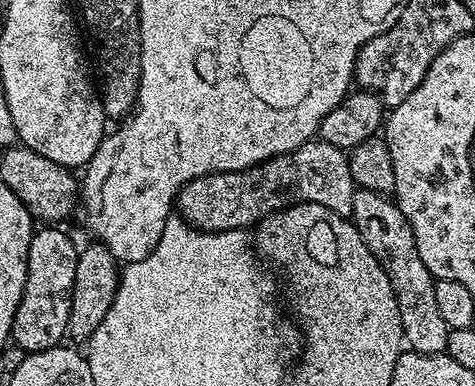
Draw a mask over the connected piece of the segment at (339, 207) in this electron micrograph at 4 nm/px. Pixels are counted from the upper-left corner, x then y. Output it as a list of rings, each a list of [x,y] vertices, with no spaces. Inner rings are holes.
[[[315,138],[288,154],[273,156],[271,160],[257,164],[255,168],[245,168],[239,172],[214,172],[210,176],[189,180],[178,192],[176,212],[201,232],[246,230],[257,225],[258,221],[263,220],[265,216],[290,208],[293,204],[319,204],[336,214],[350,218],[355,191],[356,185],[350,173],[349,155],[326,140]]]

